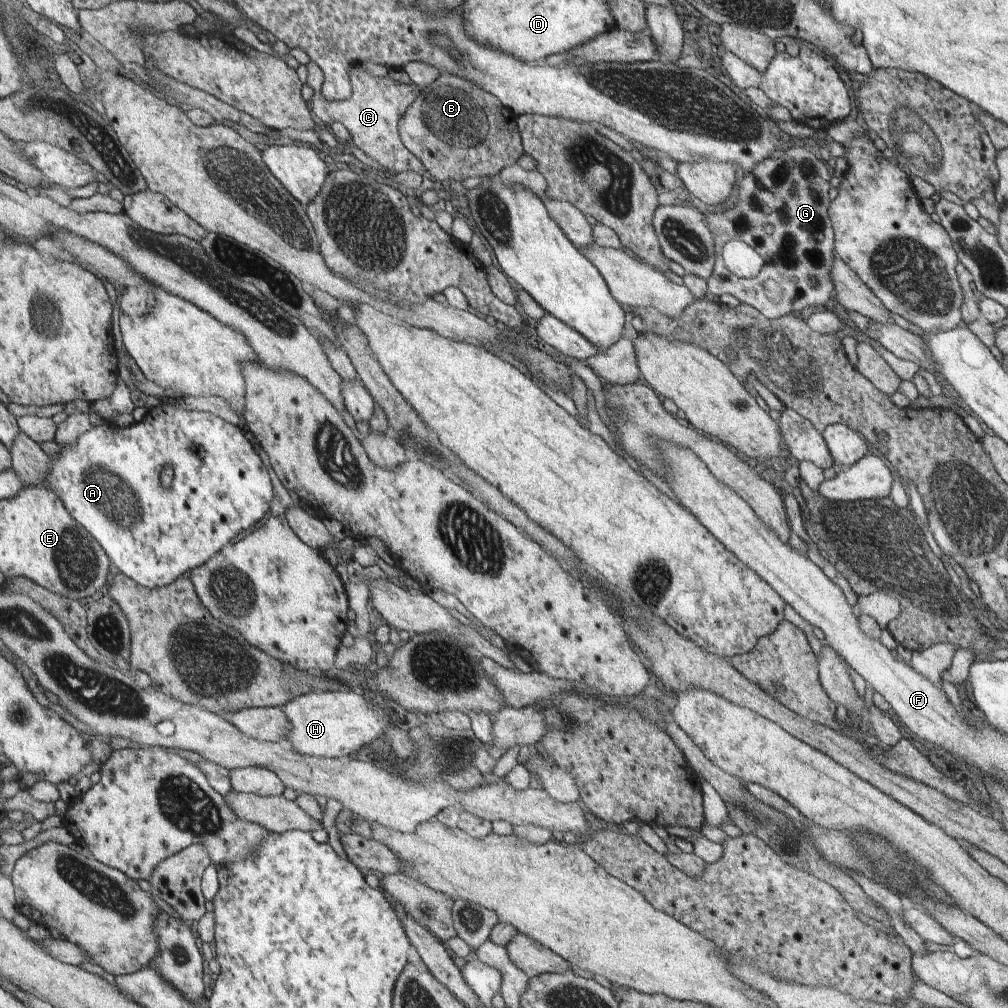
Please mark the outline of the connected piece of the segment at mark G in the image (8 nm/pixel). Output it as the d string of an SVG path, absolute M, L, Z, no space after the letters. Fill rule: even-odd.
M800 146L783 150L772 160L763 160L751 173L744 173L735 207L706 214L705 223L716 245L713 273L706 280L707 290L719 297L723 294L735 296L741 303L752 305L769 319L778 319L790 313L799 315L808 306L830 306L830 296L835 292L831 270L836 256L833 252L835 234L829 219L829 206L832 202L828 195L832 188L830 178L832 170L827 163ZM729 240L745 242L763 258L762 268L756 277L744 279L726 268L721 251Z

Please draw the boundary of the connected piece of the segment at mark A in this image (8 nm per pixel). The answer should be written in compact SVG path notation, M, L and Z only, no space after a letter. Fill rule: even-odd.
M171 403L160 404L146 413L146 416L139 422L126 428L120 428L111 422L104 422L101 426L92 427L88 432L81 434L74 447L61 447L60 456L52 457L51 472L45 481L45 486L54 489L56 495L60 496L68 508L69 513L84 527L91 532L91 535L101 544L101 547L107 552L109 557L116 563L116 566L126 576L131 577L138 584L144 585L149 589L155 589L168 586L175 582L176 579L187 576L188 573L204 564L212 554L216 554L222 546L227 546L228 542L238 536L242 530L248 530L254 526L258 520L264 518L264 514L270 510L272 502L272 484L268 470L262 462L262 458L256 454L248 438L240 427L226 422L218 415L208 411L189 411L179 405ZM170 464L174 471L173 484L170 490L166 490L160 481L162 468Z

